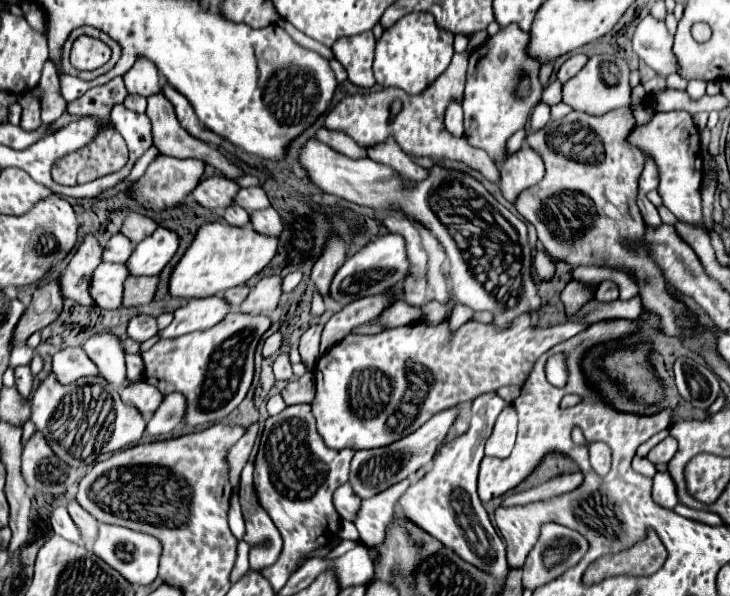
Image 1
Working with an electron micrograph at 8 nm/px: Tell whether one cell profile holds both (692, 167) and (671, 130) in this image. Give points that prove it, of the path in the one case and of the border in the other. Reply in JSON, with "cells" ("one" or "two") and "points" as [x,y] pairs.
{"cells":"one","points":[[682,149]]}

